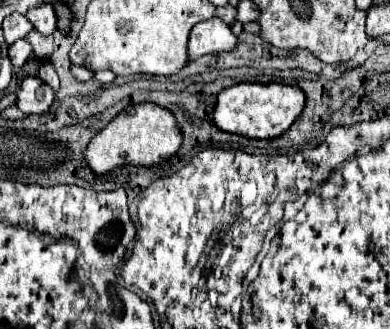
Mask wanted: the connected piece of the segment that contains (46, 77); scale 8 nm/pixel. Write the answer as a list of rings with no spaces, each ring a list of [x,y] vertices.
[[[49,62],[41,64],[39,70],[37,70],[37,78],[41,78],[43,82],[47,82],[55,92],[59,90],[59,78],[57,78],[57,72],[53,70],[53,66]]]

